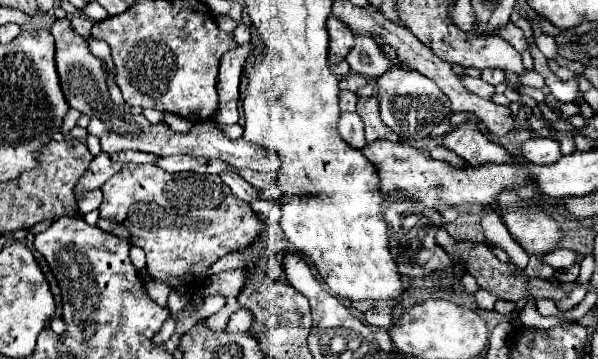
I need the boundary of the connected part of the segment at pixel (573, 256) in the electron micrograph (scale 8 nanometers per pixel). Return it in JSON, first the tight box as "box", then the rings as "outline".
{"box":[548,249,578,269],"outline":[[[558,249],[552,251],[552,255],[548,255],[548,265],[552,265],[554,269],[566,269],[570,265],[574,265],[578,261],[578,253],[570,251],[570,249]]]}

